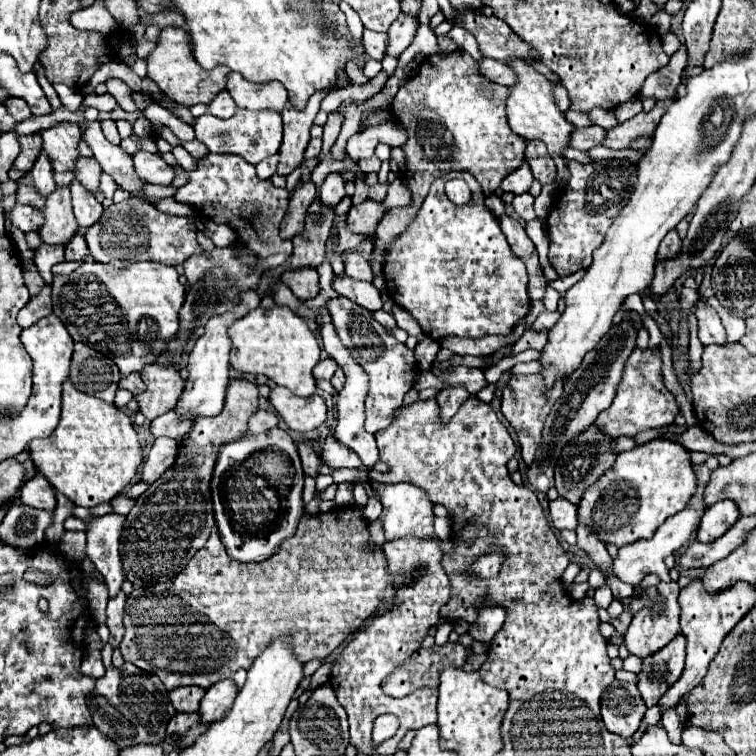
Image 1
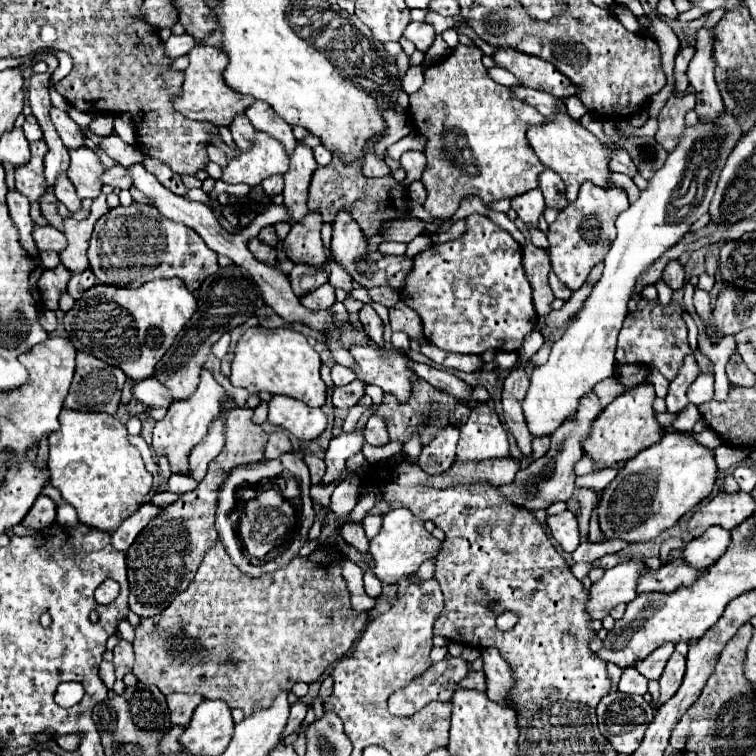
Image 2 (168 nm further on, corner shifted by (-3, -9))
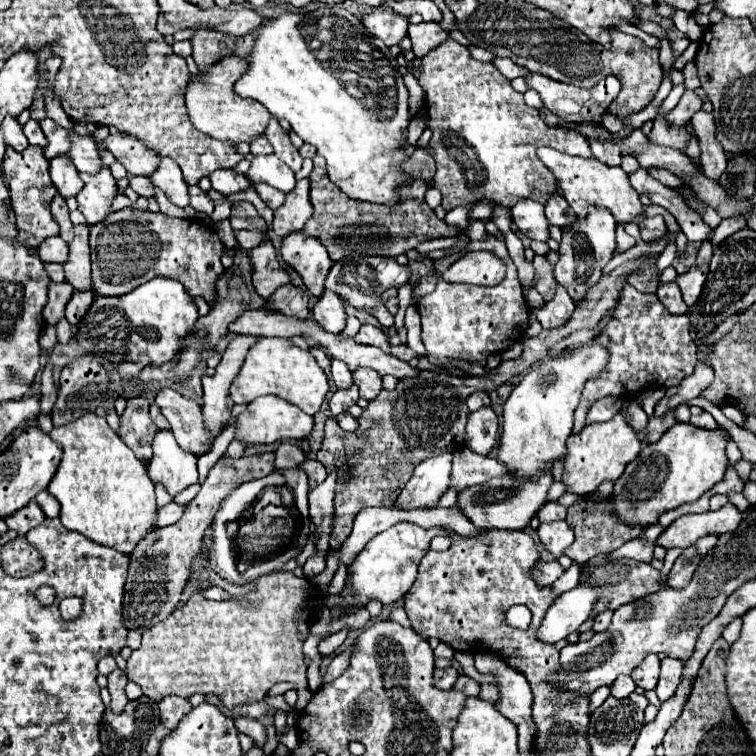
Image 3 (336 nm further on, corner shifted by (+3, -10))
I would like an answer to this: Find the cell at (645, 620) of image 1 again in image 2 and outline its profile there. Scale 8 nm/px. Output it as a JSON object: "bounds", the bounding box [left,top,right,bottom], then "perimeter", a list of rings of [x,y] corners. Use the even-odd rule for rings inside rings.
{"bounds":[636,642,674,680],"perimeter":[[[666,642],[664,646],[660,646],[660,648],[656,648],[652,654],[648,654],[644,660],[638,660],[638,662],[636,662],[636,670],[638,670],[642,676],[650,678],[650,680],[658,680],[672,652],[674,652],[674,644],[672,644],[672,642]]]}

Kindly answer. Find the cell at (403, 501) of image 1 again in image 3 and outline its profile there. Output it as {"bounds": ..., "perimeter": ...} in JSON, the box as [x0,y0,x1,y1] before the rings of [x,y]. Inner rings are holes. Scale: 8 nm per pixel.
{"bounds":[324,523,440,613],"perimeter":[[[396,523],[390,529],[382,531],[358,553],[354,563],[348,567],[348,579],[342,593],[328,595],[324,605],[328,609],[342,607],[342,613],[350,613],[356,607],[366,607],[370,601],[380,601],[382,605],[398,603],[412,587],[418,563],[430,549],[430,541],[436,535],[440,535],[440,527],[422,529],[414,523]]]}

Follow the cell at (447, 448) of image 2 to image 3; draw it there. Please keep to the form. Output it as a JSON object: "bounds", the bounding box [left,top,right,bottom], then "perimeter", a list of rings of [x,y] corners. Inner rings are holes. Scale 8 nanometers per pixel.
{"bounds":[398,453,452,509],"perimeter":[[[452,453],[422,461],[398,497],[398,509],[432,509],[450,487]]]}

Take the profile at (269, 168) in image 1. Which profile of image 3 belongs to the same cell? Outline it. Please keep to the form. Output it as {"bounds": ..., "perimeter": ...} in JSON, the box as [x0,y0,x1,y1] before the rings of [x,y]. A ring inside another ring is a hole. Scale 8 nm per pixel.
{"bounds":[254,183,286,211],"perimeter":[[[256,183],[254,187],[256,187],[258,195],[262,197],[262,201],[264,201],[272,211],[276,211],[276,209],[284,203],[284,199],[286,199],[286,195],[284,195],[282,191],[278,191],[278,189],[274,189],[274,187],[266,185],[266,183]]]}

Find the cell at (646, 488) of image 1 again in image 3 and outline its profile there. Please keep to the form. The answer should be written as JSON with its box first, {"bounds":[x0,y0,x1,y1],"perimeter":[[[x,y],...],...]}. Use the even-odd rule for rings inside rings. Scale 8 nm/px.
{"bounds":[612,423,730,527],"perimeter":[[[676,423],[658,443],[642,447],[638,459],[626,467],[622,479],[614,485],[612,503],[620,521],[648,527],[658,521],[660,513],[700,499],[708,489],[722,481],[728,469],[728,441],[730,435],[722,427],[702,429],[690,423]]]}

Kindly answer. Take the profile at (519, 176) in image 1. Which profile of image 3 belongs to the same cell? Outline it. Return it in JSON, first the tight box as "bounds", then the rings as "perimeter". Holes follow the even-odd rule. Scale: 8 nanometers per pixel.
{"bounds":[512,201,550,241],"perimeter":[[[518,201],[512,207],[512,219],[526,237],[534,241],[548,241],[550,223],[544,215],[544,205],[536,201]]]}

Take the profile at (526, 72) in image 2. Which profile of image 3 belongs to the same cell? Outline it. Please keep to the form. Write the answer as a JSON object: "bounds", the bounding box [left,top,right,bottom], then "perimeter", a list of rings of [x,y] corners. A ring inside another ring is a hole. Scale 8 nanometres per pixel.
{"bounds":[526,73,620,125],"perimeter":[[[532,73],[526,77],[526,83],[528,87],[536,89],[542,97],[542,101],[546,103],[546,109],[550,109],[554,115],[566,119],[566,121],[572,121],[572,123],[578,123],[578,125],[584,125],[584,123],[594,123],[594,125],[602,125],[602,117],[608,113],[608,107],[610,103],[618,97],[620,93],[620,81],[610,75],[606,79],[602,79],[596,87],[592,89],[582,89],[582,87],[574,87],[574,85],[566,85],[566,83],[558,83],[550,77],[544,77],[540,73]]]}

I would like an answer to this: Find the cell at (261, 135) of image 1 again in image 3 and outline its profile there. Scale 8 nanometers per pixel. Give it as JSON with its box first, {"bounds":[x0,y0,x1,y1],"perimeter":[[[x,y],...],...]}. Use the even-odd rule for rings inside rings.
{"bounds":[248,155,296,193],"perimeter":[[[276,155],[254,157],[248,179],[252,183],[260,183],[260,181],[268,183],[268,185],[276,187],[282,193],[290,193],[294,189],[294,185],[296,185],[292,169],[286,163],[282,163]]]}

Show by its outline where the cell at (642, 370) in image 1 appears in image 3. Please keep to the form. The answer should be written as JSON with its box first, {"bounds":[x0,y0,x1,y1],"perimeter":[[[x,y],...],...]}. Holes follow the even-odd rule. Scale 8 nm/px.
{"bounds":[562,413,640,495],"perimeter":[[[616,413],[612,421],[606,423],[592,423],[584,427],[580,433],[568,437],[568,455],[564,457],[564,475],[562,483],[566,485],[566,493],[576,495],[590,495],[598,489],[602,481],[616,481],[624,465],[636,459],[640,453],[640,441],[636,437],[636,431],[628,427],[622,413]]]}

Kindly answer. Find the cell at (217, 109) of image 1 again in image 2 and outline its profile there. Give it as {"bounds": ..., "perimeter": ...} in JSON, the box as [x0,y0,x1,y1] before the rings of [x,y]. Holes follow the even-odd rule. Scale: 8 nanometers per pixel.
{"bounds":[228,114,254,150],"perimeter":[[[244,114],[234,116],[234,120],[230,122],[228,128],[230,128],[230,132],[232,132],[232,138],[234,138],[236,146],[242,148],[242,150],[248,150],[250,140],[252,140],[252,134],[254,134],[254,126],[252,126],[250,122],[246,124],[246,116],[244,116]]]}

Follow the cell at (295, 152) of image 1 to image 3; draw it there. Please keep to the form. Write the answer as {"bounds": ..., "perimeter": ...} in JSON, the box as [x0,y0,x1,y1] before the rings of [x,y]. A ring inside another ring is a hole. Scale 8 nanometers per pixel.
{"bounds":[272,179,314,237],"perimeter":[[[302,179],[296,183],[296,189],[286,195],[286,203],[274,213],[272,229],[276,235],[286,237],[294,231],[302,231],[304,223],[312,217],[314,209],[308,197],[308,179]]]}

